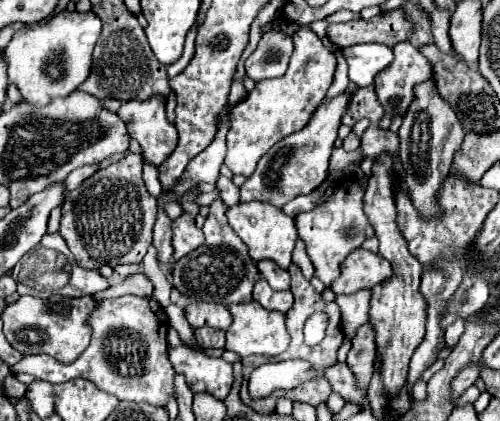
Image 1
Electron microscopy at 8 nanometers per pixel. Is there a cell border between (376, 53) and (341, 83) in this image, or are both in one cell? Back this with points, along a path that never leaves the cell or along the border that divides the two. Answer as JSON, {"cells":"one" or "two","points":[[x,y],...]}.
{"cells":"two","points":[[341,49],[342,56],[345,58],[345,61],[347,62],[349,79],[353,87]]}

